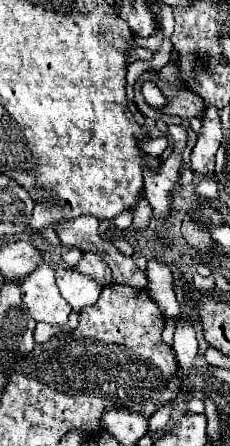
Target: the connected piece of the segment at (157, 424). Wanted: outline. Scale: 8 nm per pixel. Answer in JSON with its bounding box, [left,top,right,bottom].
[150,404,172,430]

